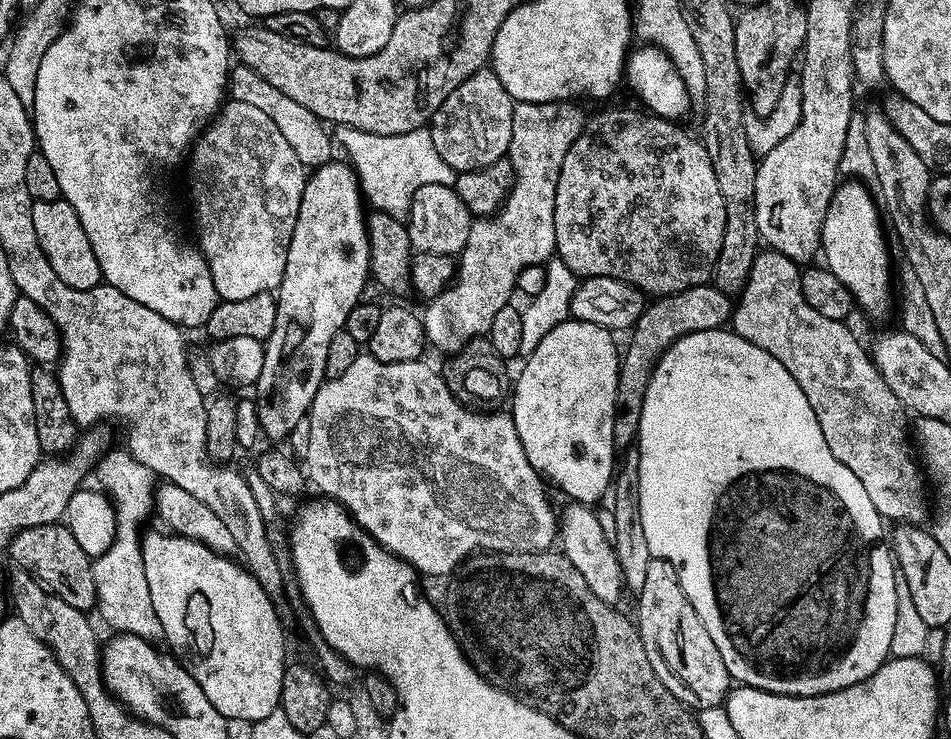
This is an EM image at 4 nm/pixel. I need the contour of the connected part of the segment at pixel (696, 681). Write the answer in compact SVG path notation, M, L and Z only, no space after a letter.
M653 559L650 567L646 569L646 583L638 593L636 604L636 616L634 623L640 629L642 646L646 646L646 658L650 658L650 666L654 666L654 674L662 678L666 690L674 694L682 703L688 705L689 709L716 708L725 703L730 691L730 677L726 670L726 662L722 662L722 654L718 654L718 646L714 646L714 638L710 638L706 626L702 626L702 618L690 606L690 598L680 585L680 573L677 565L665 560Z

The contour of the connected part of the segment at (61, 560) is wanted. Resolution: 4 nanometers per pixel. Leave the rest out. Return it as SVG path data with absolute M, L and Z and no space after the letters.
M63 523L30 526L22 530L11 541L11 554L17 569L29 572L32 576L44 576L44 581L52 580L48 591L62 598L62 602L70 602L70 606L83 613L95 609L93 557L88 556L82 546L78 546L74 534Z

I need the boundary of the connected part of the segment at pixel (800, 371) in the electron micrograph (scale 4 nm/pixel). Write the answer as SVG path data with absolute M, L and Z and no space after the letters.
M837 320L836 328L740 328L737 335L754 342L790 370L816 411L826 446L842 466L854 470L854 478L866 486L881 518L900 520L896 522L904 526L923 525L930 516L930 496L924 493L921 465L910 451L909 413L886 386L869 349L860 345L848 326Z

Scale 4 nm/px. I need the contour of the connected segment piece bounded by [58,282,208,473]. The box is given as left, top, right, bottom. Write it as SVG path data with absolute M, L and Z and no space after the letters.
M101 282L96 285L98 295L100 295L100 316L97 320L92 320L92 348L88 352L72 352L63 350L60 355L60 368L58 367L58 379L62 398L66 398L66 406L70 406L70 414L76 419L77 425L96 424L99 420L108 420L111 416L117 416L120 420L128 420L128 444L126 451L144 466L150 466L152 472L156 473L160 469L160 456L208 456L206 446L206 426L207 426L207 403L206 398L198 392L194 386L194 379L191 378L191 370L188 368L188 351L184 346L185 333L179 324L168 321L166 318L140 302L128 298L122 294L121 290L116 290L114 286Z

